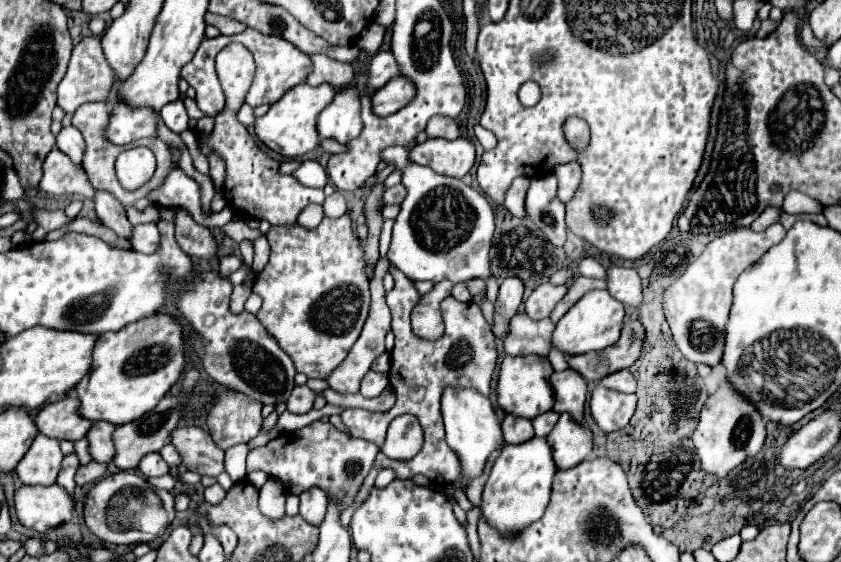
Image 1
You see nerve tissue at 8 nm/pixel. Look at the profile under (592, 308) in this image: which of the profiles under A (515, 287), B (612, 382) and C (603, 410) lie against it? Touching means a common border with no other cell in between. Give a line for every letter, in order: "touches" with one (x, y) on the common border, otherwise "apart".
A: apart
B: apart
C: apart

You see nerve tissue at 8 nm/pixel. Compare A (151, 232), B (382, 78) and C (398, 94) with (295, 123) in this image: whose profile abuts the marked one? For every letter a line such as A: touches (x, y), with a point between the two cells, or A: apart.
A: apart
B: apart
C: apart

